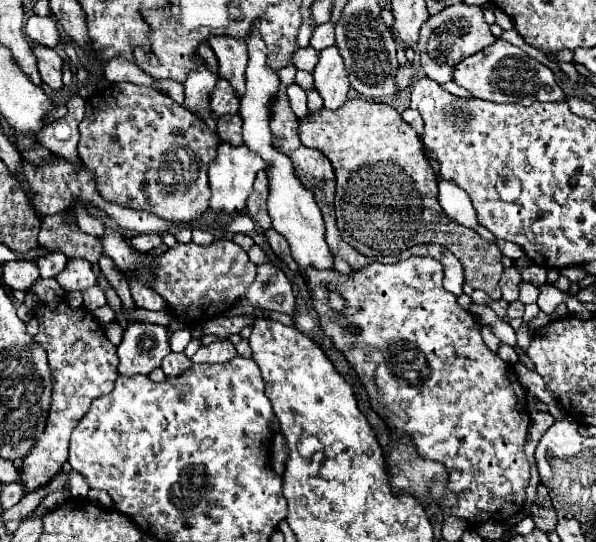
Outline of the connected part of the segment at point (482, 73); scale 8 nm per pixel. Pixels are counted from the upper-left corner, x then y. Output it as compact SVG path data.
M498 38L492 46L484 48L482 52L462 60L456 66L452 80L458 86L466 88L474 98L492 100L492 102L500 102L500 104L520 102L524 106L530 106L534 102L566 100L566 94L556 84L556 78L546 64L534 60L524 50L512 46L510 42L506 42L502 38Z

